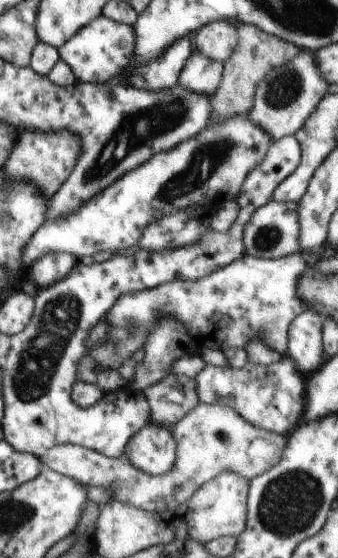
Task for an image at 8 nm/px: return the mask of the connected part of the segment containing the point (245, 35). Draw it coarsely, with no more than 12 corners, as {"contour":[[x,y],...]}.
{"contour":[[241,24],[210,121],[247,115],[266,74],[299,48]]}

